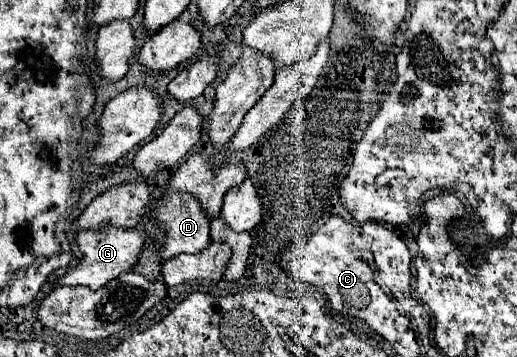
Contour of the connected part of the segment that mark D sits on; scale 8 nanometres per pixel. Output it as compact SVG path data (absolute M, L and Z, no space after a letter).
M169 191L155 205L153 211L155 211L155 217L161 223L165 223L165 231L167 231L167 241L165 241L165 245L161 249L163 259L175 257L179 253L199 253L199 251L209 247L209 243L211 243L211 235L209 235L211 217L207 215L203 205L193 195L189 195L185 191Z

